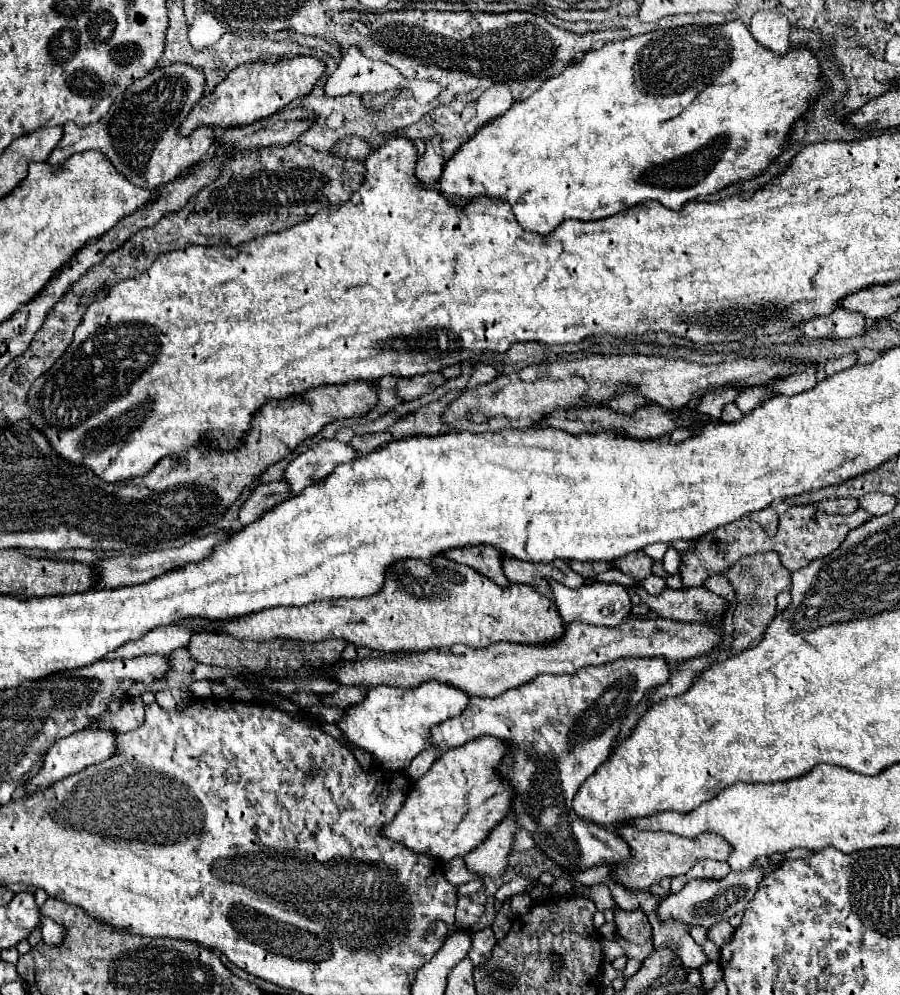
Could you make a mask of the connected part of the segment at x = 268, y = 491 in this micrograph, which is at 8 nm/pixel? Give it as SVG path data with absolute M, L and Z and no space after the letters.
M284 481L258 485L256 489L250 491L248 499L240 507L238 523L240 525L250 525L250 523L258 521L270 507L274 507L280 501L284 501L286 497L288 497L288 491L286 491L286 483Z

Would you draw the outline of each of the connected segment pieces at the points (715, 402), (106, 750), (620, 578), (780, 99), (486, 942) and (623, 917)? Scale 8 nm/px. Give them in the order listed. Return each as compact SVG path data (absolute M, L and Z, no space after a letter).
M720 389L720 391L714 391L714 393L706 393L700 403L696 405L696 413L704 415L704 417L710 417L710 421L720 421L720 413L722 413L722 407L726 403L732 403L736 399L740 389Z
M84 729L82 733L78 733L78 737L66 737L66 741L58 741L50 747L50 751L46 753L44 757L44 763L40 767L40 771L26 783L26 793L38 793L38 791L44 791L48 787L52 787L54 783L90 767L90 765L96 765L100 761L106 761L110 755L114 755L114 733L112 731L90 731L90 729Z
M616 569L606 571L606 573L602 573L602 575L594 577L594 579L596 579L596 581L614 581L614 583L622 583L622 585L628 585L628 587L636 587L636 585L638 585L632 577L624 575L622 571L616 571Z
M730 21L726 25L714 25L714 27L676 27L676 29L664 29L664 31L652 31L646 35L630 37L618 43L604 45L602 49L592 49L584 55L582 61L570 63L566 71L558 77L548 79L536 93L530 97L516 101L504 115L492 119L488 125L480 127L466 143L462 143L454 155L444 163L442 175L438 179L438 191L440 195L452 203L458 209L464 209L472 199L476 197L488 197L488 199L502 199L508 201L514 209L514 215L524 231L546 235L554 231L562 221L566 219L580 219L580 221L596 221L612 217L620 211L626 211L634 207L636 203L656 199L668 209L680 209L686 201L694 201L700 195L716 193L718 189L750 179L758 173L762 173L768 163L780 155L782 147L786 145L788 131L792 125L804 115L806 105L824 89L820 81L820 69L818 59L806 51L806 49L790 49L784 57L774 55L770 49L756 43L752 33L744 27L742 21Z
M490 927L476 931L472 937L472 949L468 953L468 959L472 961L472 965L478 967L482 963L482 959L490 959L494 945L496 945L496 937Z
M620 907L614 909L614 923L616 923L616 933L632 943L644 943L646 939L652 937L652 925L640 909L634 911L624 911Z

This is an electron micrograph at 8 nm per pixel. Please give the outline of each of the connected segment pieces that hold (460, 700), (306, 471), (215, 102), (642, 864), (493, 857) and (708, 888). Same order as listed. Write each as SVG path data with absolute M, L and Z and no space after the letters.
M424 681L412 689L378 685L378 689L368 689L362 703L346 709L338 725L350 743L372 753L386 769L402 771L410 765L414 755L430 747L432 727L458 717L468 703L470 695L466 695L466 691L440 681Z
M320 439L308 451L294 457L286 471L284 481L288 483L290 497L298 495L302 489L324 481L338 465L352 461L356 451L348 443L336 439Z
M298 57L290 61L278 61L278 63L254 61L254 63L240 65L222 83L218 83L210 95L204 95L194 105L186 121L180 125L178 133L182 137L188 137L198 127L232 129L238 125L252 125L254 121L266 119L274 115L278 109L286 107L288 103L310 93L318 77L324 73L324 69L326 69L324 61L314 57Z
M620 827L616 831L618 831L618 835L622 835L622 839L628 841L628 845L632 849L632 859L626 861L624 865L618 865L612 871L612 875L616 881L620 881L622 885L626 885L634 891L642 891L650 885L658 883L662 877L684 875L694 865L694 861L698 861L698 859L726 861L728 851L730 851L730 845L726 845L726 841L722 841L722 837L714 837L714 835L684 839L684 837L662 835L662 833L644 833L644 831L638 831L634 827Z
M508 815L498 827L492 829L482 845L464 855L466 869L482 879L500 879L508 867L508 857L518 829L520 825L516 823L516 817Z
M758 863L750 865L746 871L730 871L724 879L704 879L704 881L688 881L680 891L666 895L664 899L658 901L658 909L656 909L656 917L660 923L666 921L680 921L688 927L704 927L710 929L712 925L726 921L730 917L734 917L736 913L742 913L748 903L754 899L756 891L760 889L762 881L766 879L766 875L770 875L774 869L762 867Z

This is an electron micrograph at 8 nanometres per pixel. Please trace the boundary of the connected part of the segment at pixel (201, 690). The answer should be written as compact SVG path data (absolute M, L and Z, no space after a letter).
M208 680L193 681L190 684L190 690L196 697L209 697L211 694L211 686Z

